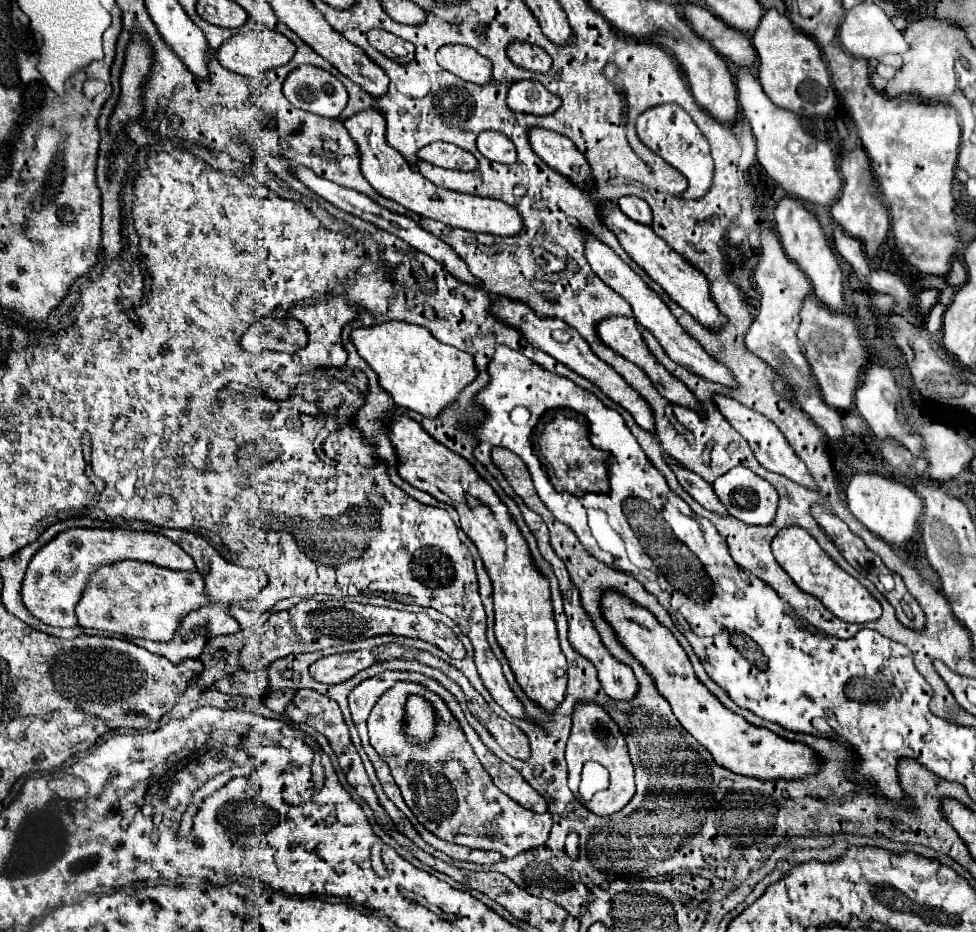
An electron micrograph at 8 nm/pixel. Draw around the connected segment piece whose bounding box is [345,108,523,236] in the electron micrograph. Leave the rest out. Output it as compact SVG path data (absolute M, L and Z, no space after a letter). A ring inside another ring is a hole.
M367 108L363 112L353 114L351 118L345 120L345 128L349 130L351 138L359 146L363 176L369 180L369 184L381 196L395 200L397 204L405 206L407 210L411 210L419 216L439 220L451 228L463 228L463 230L471 230L471 232L487 232L487 234L497 234L497 236L519 234L519 228L523 226L521 216L509 204L503 204L501 200L493 200L493 198L471 196L471 194L453 192L453 190L435 186L433 182L423 178L417 170L409 168L409 162L387 144L385 118L379 108Z

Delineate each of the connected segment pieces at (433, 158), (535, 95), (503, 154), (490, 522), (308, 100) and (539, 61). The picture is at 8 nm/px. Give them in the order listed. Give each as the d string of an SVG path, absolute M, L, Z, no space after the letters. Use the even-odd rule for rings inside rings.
M433 142L433 144L423 146L417 152L417 158L431 162L435 166L441 166L441 168L451 168L451 170L469 172L469 170L477 168L477 160L471 152L467 152L455 144L447 144L447 142Z
M521 80L521 82L511 84L511 88L507 92L507 104L515 112L547 116L559 108L561 98L557 94L549 92L541 82Z
M493 130L479 134L477 148L485 158L489 158L493 162L515 164L515 160L517 160L517 152L515 152L515 146L511 144L511 140L507 140L507 136L493 132Z
M393 414L389 418L389 440L397 452L397 472L403 480L407 480L411 486L415 486L417 490L423 490L431 496L435 496L437 500L453 506L461 518L461 530L475 542L483 564L491 576L493 582L493 602L495 602L495 638L501 646L501 650L505 652L505 658L509 660L509 666L517 678L517 684L521 686L521 690L529 696L529 700L533 700L535 704L539 704L545 712L553 712L565 698L565 686L567 686L567 678L555 678L555 670L561 666L565 668L565 656L559 648L559 640L557 640L557 628L555 628L555 620L553 620L553 608L551 608L551 594L549 594L549 582L545 576L541 576L535 566L533 560L529 556L529 548L525 538L521 536L517 524L513 522L513 518L507 512L507 506L499 500L499 496L495 494L495 490L475 472L475 468L471 468L471 464L467 464L467 460L463 460L461 456L455 456L455 452L451 452L449 448L443 448L443 444L439 444L437 440L431 440L431 436L421 428L419 422L415 422L409 416L399 416Z
M315 66L295 68L283 84L283 94L295 108L327 118L339 118L347 106L347 90L341 80Z
M511 42L507 46L507 56L513 64L527 70L547 72L547 68L551 68L551 56L541 46L529 42Z

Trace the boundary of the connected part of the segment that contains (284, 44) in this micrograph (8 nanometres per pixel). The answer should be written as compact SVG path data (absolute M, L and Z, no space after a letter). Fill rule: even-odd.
M261 26L257 30L247 30L247 32L235 34L233 38L225 40L221 44L221 48L217 50L217 60L221 66L225 66L227 70L237 72L237 74L247 74L251 78L257 76L259 72L267 72L267 70L285 66L293 56L295 56L295 44L287 36L273 32L265 26Z

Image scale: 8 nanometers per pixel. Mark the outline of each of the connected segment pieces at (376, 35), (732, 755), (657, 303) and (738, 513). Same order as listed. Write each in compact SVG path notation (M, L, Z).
M373 28L367 32L367 38L375 50L379 50L381 54L385 54L387 58L391 58L399 64L409 64L415 56L415 48L407 40L401 40L399 36L391 34L387 30Z
M605 590L601 598L601 614L605 622L613 628L621 646L631 652L649 672L655 682L655 688L671 704L671 710L681 722L681 726L713 754L719 766L725 766L735 774L759 780L795 780L819 772L819 758L811 748L783 740L777 734L765 728L757 728L749 724L743 716L727 710L705 688L705 684L699 682L687 652L679 646L675 636L657 622L657 618L649 610L637 606L633 600L625 598L615 590Z
M587 236L587 242L585 242L585 256L593 268L593 272L609 286L613 288L617 294L621 294L633 308L635 312L635 320L639 326L647 328L653 332L653 336L659 340L659 344L663 346L663 350L671 356L671 360L683 364L685 368L691 368L691 372L699 372L699 376L711 380L711 382L717 382L717 384L723 384L723 386L729 386L735 384L735 380L731 380L731 372L727 372L727 368L723 368L723 364L719 364L715 358L711 358L703 348L701 344L697 344L697 340L691 340L683 328L679 328L679 322L675 320L675 316L669 312L669 308L665 306L665 302L617 256L613 254L607 246L603 246L599 240L595 240L593 236Z
M737 466L737 468L729 470L727 474L719 476L713 482L713 490L715 490L717 498L723 502L723 506L727 508L727 512L745 524L771 524L771 520L775 518L777 500L779 500L775 488L767 480L753 474L749 468Z

